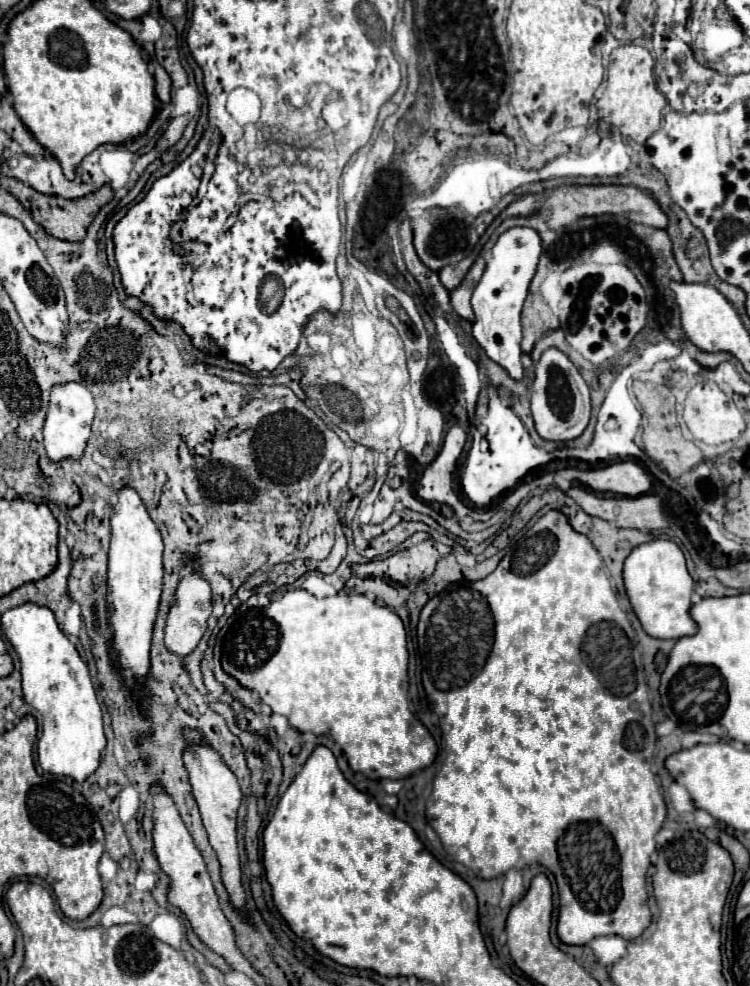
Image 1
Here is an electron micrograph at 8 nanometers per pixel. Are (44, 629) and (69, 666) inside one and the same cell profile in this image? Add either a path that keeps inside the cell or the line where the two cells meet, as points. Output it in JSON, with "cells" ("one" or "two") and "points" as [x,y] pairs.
{"cells":"one","points":[[72,663]]}

